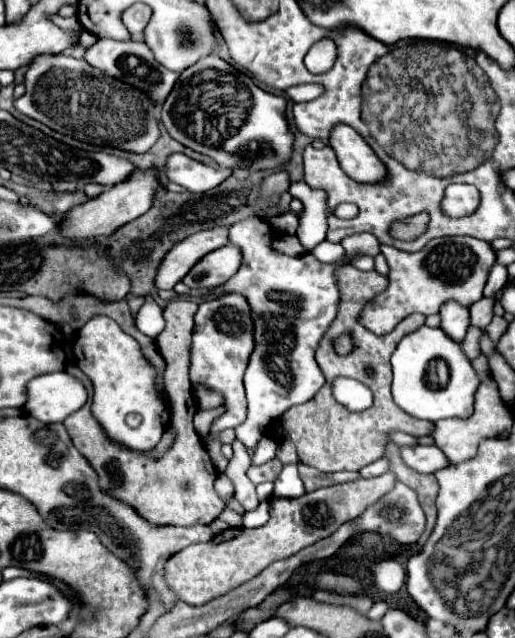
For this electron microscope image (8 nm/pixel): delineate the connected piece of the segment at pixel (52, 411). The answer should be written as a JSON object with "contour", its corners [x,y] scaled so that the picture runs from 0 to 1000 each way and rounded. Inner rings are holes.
{"contour":[[[101,583],[58,596],[50,602],[50,621],[50,652],[82,665],[124,661],[140,646],[155,643],[171,624],[159,599],[128,583]]]}

